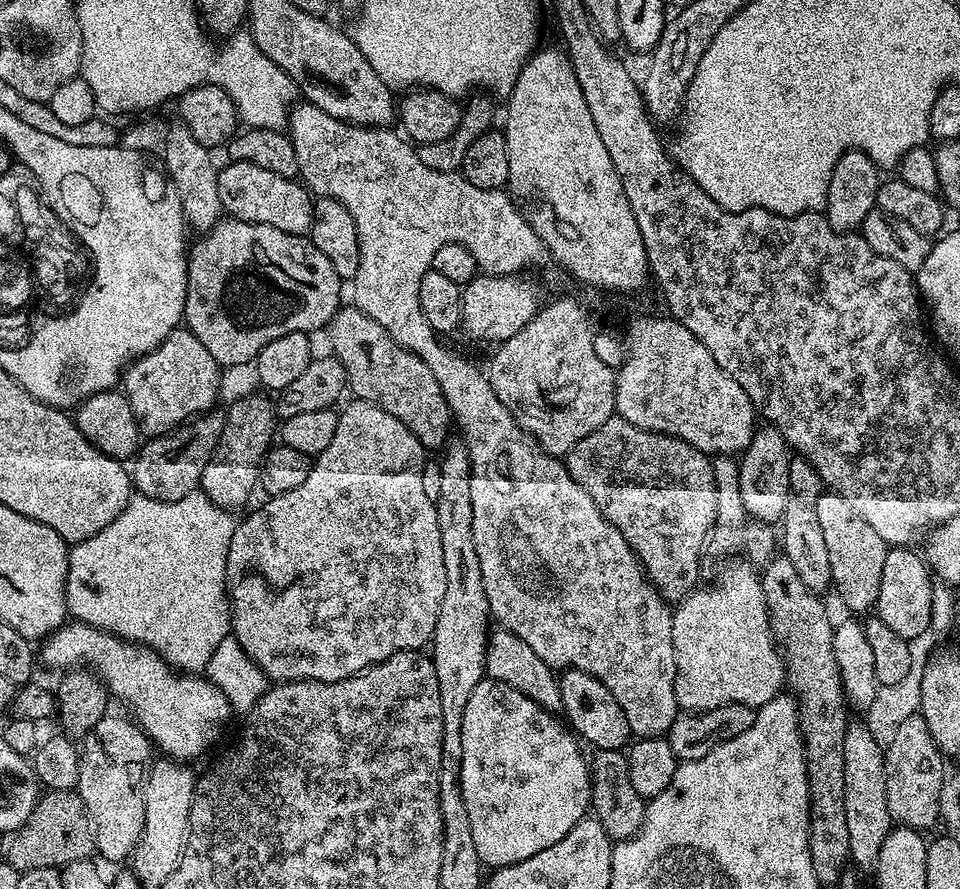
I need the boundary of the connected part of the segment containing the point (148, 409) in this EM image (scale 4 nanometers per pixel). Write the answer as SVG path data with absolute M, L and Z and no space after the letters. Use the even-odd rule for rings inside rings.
M184 326L176 327L160 345L132 361L122 373L122 391L130 402L130 410L134 410L141 433L148 438L161 436L185 420L209 411L220 395L221 369L221 365L214 362L210 350L206 350L206 346L202 346L202 342L198 342L198 338L194 338L194 334Z

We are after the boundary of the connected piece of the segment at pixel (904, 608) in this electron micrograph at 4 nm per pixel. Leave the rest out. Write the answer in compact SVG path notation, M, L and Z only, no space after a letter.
M889 547L886 563L882 565L882 586L878 589L875 615L882 622L886 622L886 626L890 626L894 634L902 634L904 640L916 642L924 631L932 628L933 587L934 576L928 561L915 547Z

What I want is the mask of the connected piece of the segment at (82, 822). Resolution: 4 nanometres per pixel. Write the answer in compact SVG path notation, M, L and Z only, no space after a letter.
M45 791L36 802L36 809L25 824L15 832L8 844L6 862L20 873L43 868L63 868L70 862L87 860L96 852L92 823L79 791Z

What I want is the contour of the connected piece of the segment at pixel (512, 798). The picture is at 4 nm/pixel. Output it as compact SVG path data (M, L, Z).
M487 678L481 680L478 686L474 686L474 690L470 694L470 702L466 702L466 710L462 714L462 734L460 735L462 742L460 785L462 786L462 798L466 802L466 814L470 814L470 834L474 834L474 847L478 850L481 865L488 867L489 864L489 869L505 868L511 864L522 862L526 858L534 858L534 854L538 854L542 850L554 846L554 842L566 838L566 834L570 834L570 830L574 830L577 822L585 819L586 813L589 811L592 803L592 774L589 761L580 753L581 745L578 743L577 737L563 723L560 725L556 719L557 717L553 713L547 712L545 708L538 706L530 698L518 694L518 690Z

